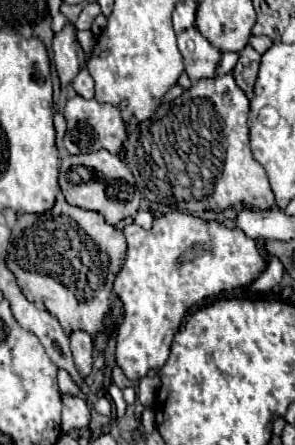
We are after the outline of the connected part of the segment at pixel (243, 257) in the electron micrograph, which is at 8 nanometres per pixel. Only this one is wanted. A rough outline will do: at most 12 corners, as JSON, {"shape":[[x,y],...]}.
{"shape":[[171,211],[123,229],[117,365],[161,369],[197,301],[267,267],[257,243]]}

